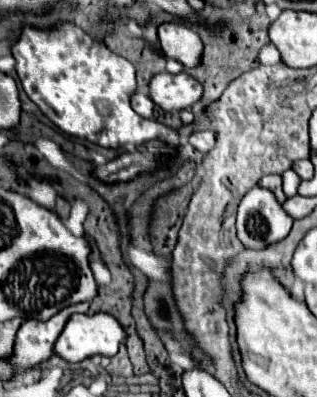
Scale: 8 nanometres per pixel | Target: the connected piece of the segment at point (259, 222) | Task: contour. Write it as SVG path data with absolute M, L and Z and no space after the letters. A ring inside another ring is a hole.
M251 188L237 212L237 238L249 250L263 250L291 232L293 218L285 214L275 196L265 188Z

